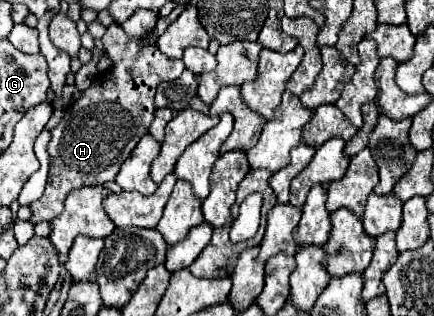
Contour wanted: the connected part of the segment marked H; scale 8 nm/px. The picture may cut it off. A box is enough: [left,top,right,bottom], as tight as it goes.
[31,24,185,224]

